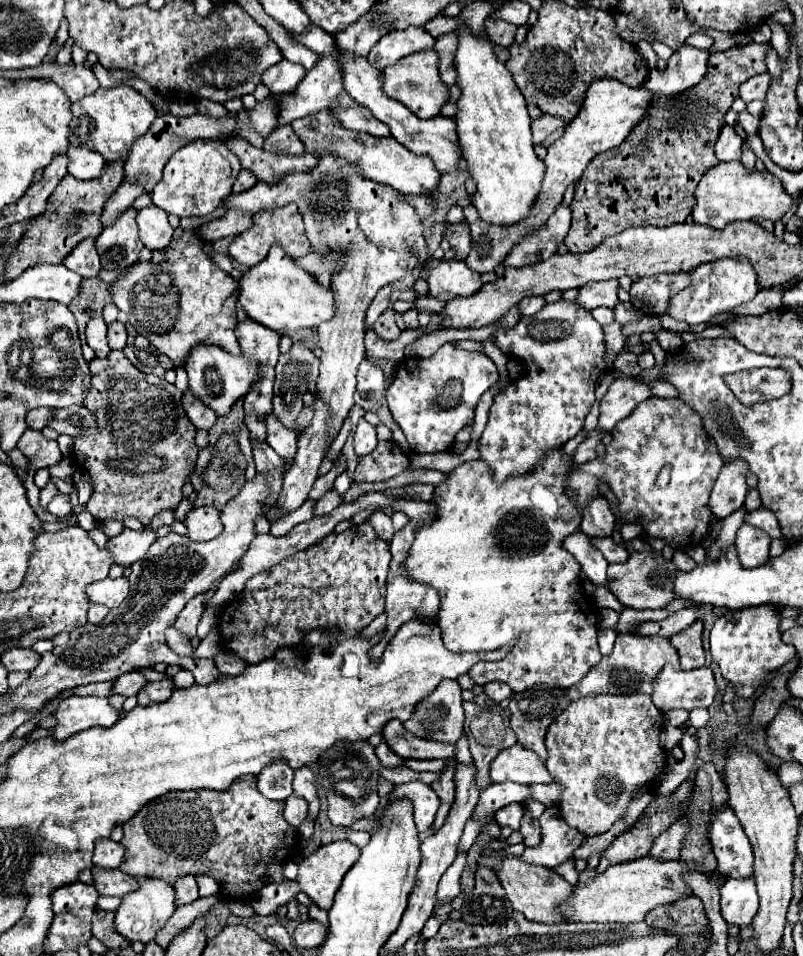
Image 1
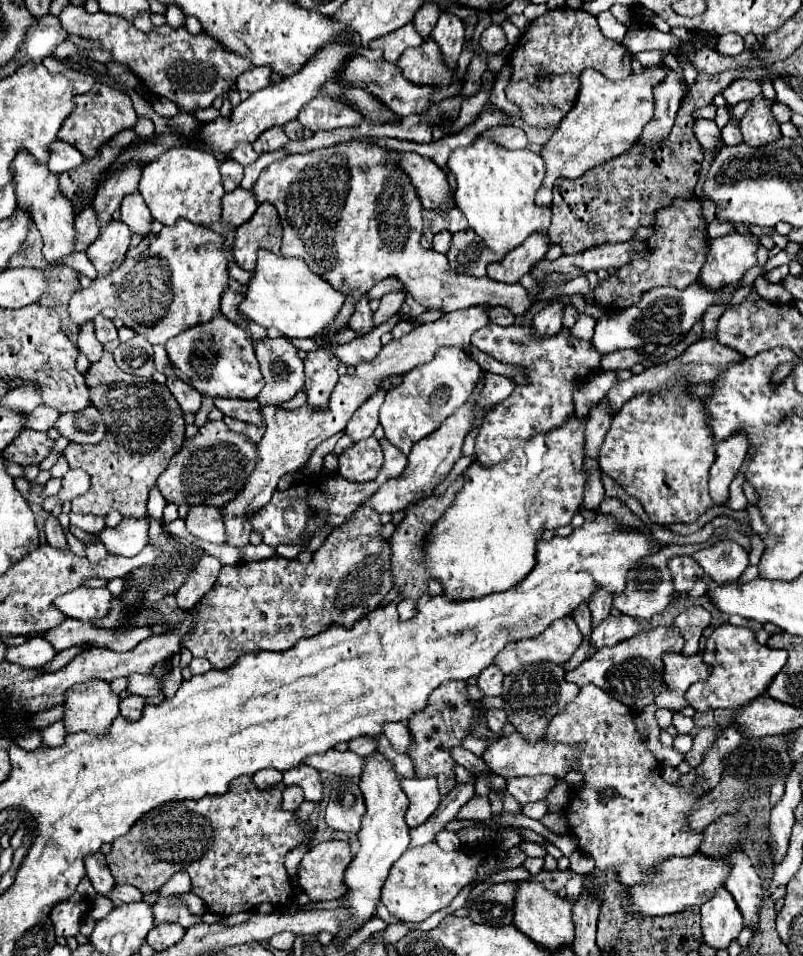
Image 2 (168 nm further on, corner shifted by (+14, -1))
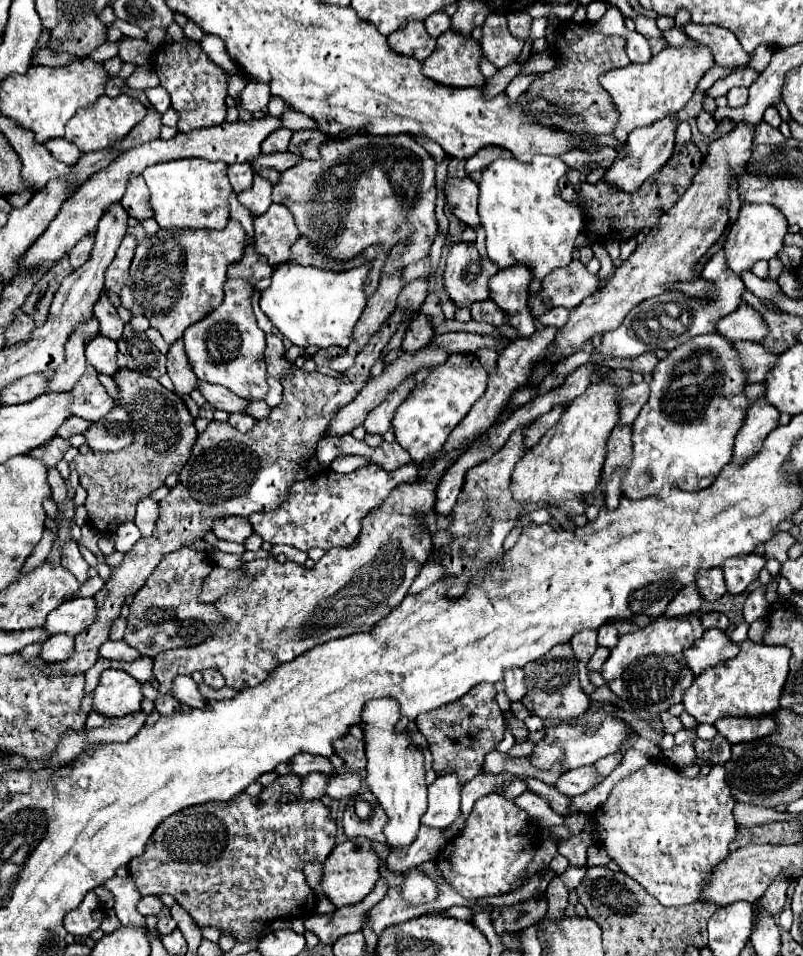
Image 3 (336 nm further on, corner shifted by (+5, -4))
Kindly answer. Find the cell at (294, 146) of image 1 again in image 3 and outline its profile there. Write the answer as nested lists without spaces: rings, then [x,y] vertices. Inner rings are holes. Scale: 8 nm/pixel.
[[[279,129],[279,131],[273,131],[265,141],[263,141],[263,153],[275,153],[275,151],[287,151],[287,145],[289,145],[289,139],[291,139],[293,131],[289,129]]]

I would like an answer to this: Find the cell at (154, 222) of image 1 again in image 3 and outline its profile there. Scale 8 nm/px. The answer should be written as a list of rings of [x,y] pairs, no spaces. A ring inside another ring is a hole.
[[[131,175],[127,191],[121,197],[121,205],[127,209],[129,217],[135,217],[137,221],[153,217],[153,211],[149,205],[149,191],[141,175]]]

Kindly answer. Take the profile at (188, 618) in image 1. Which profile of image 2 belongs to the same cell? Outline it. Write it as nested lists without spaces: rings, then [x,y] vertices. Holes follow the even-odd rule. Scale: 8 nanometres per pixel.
[[[202,556],[198,560],[196,570],[190,572],[190,576],[186,578],[186,584],[182,584],[182,588],[176,592],[178,608],[188,610],[194,604],[198,604],[198,600],[202,600],[202,596],[206,596],[206,592],[210,592],[210,588],[214,586],[220,568],[222,564],[218,558]]]

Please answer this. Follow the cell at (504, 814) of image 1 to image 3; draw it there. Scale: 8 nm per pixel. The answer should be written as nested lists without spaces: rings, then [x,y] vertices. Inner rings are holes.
[[[515,777],[513,781],[509,781],[505,787],[503,787],[503,795],[507,797],[507,799],[515,799],[515,797],[519,797],[521,793],[525,793],[529,787],[527,787],[527,783],[523,781],[523,779],[519,779],[519,777]]]

